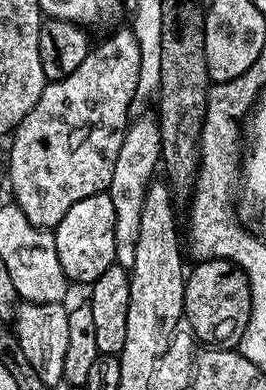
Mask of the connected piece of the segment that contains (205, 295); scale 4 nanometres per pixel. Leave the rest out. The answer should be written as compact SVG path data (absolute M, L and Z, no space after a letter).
M200 260L193 266L186 277L182 310L195 341L206 346L226 346L241 341L250 321L249 276L240 266L227 260Z

